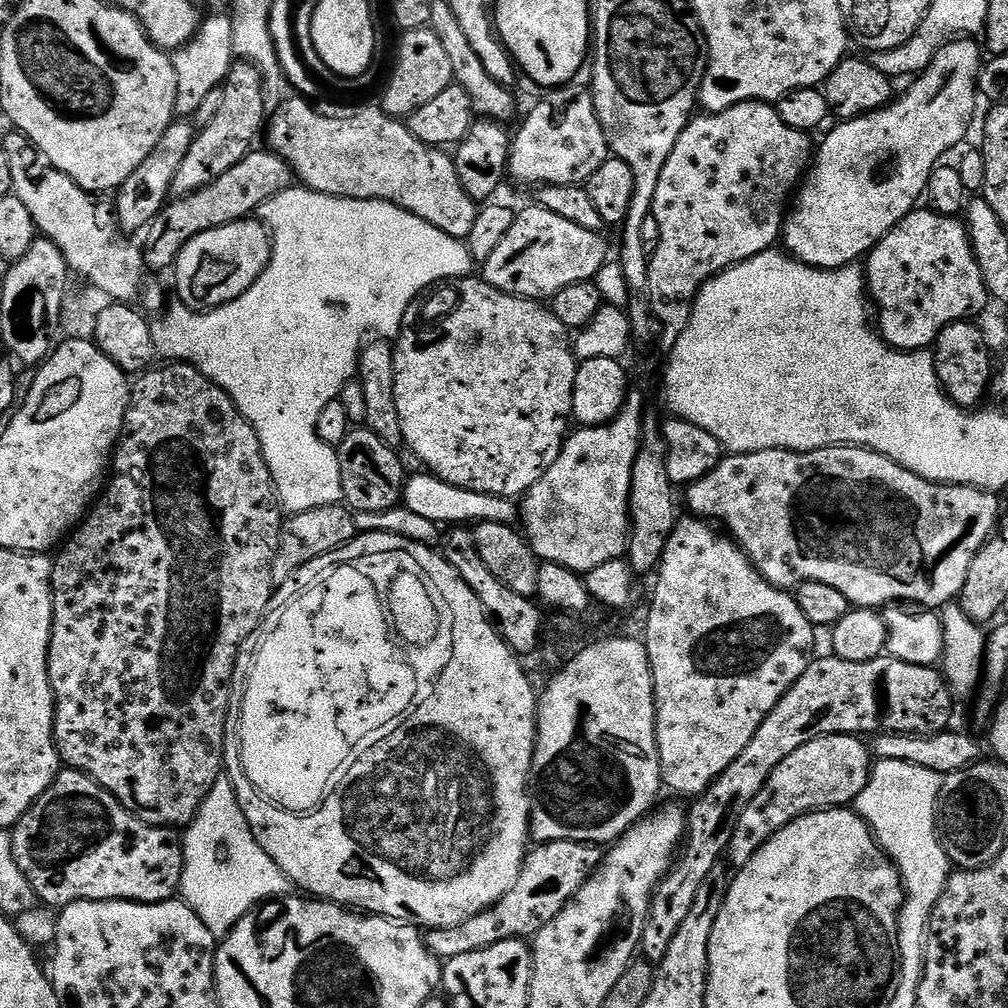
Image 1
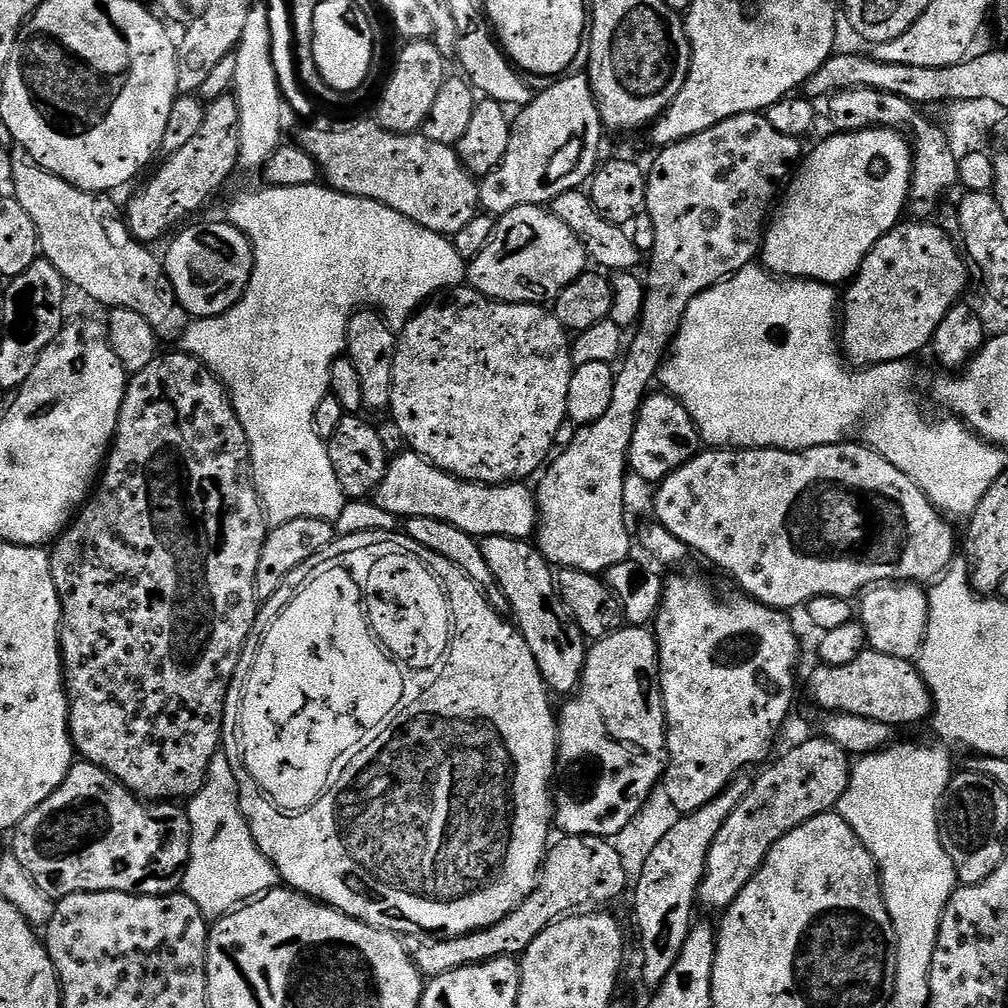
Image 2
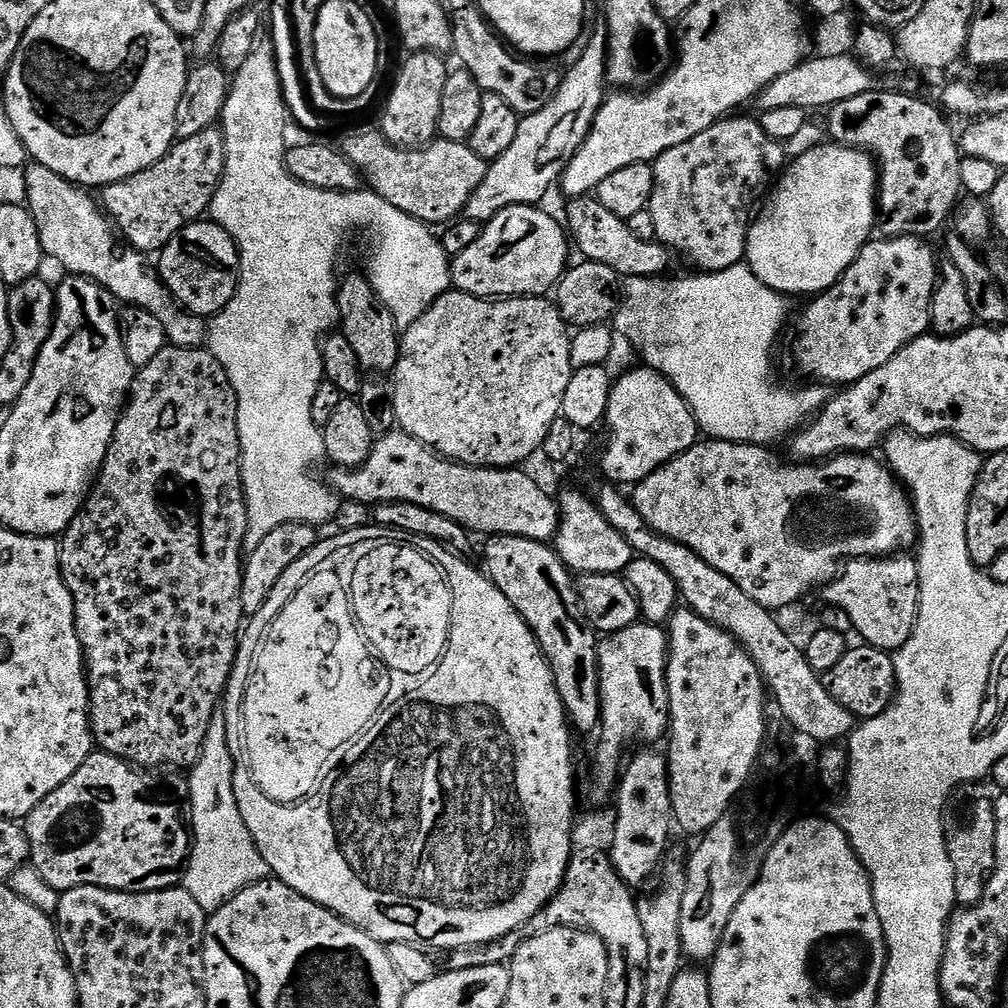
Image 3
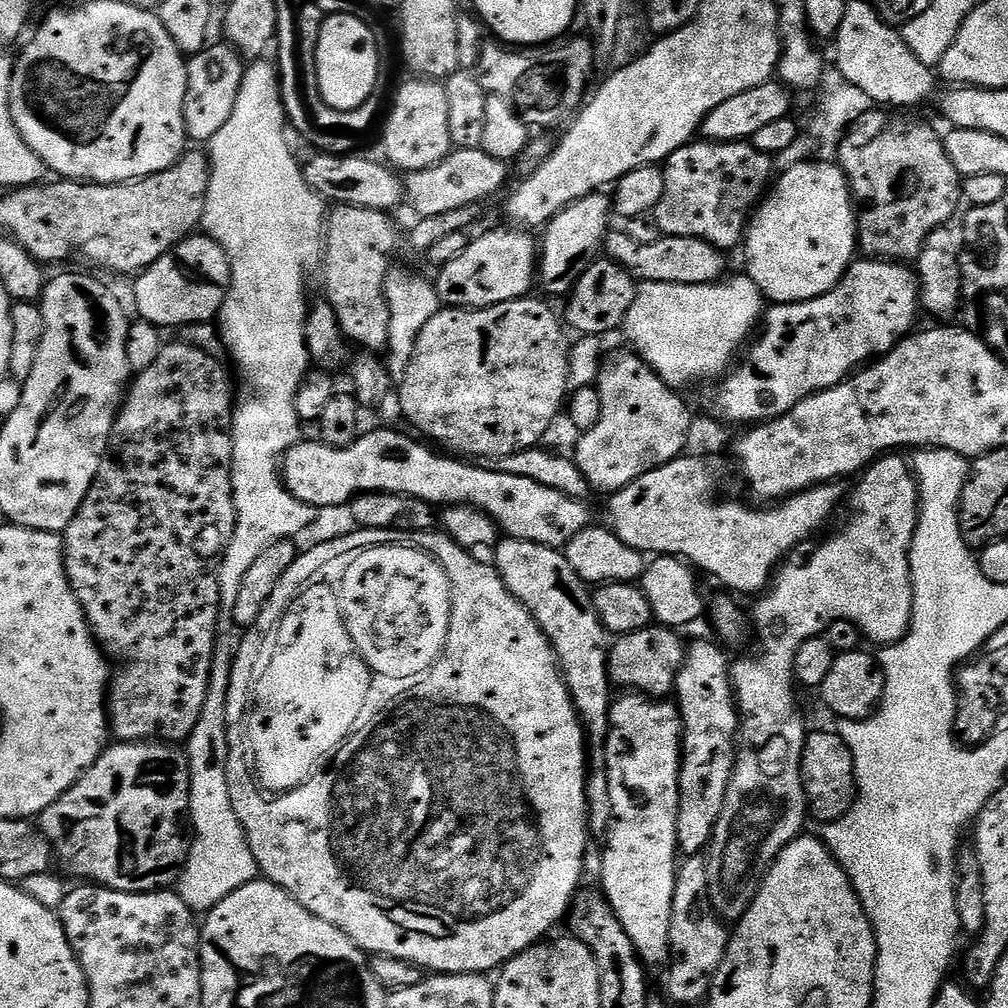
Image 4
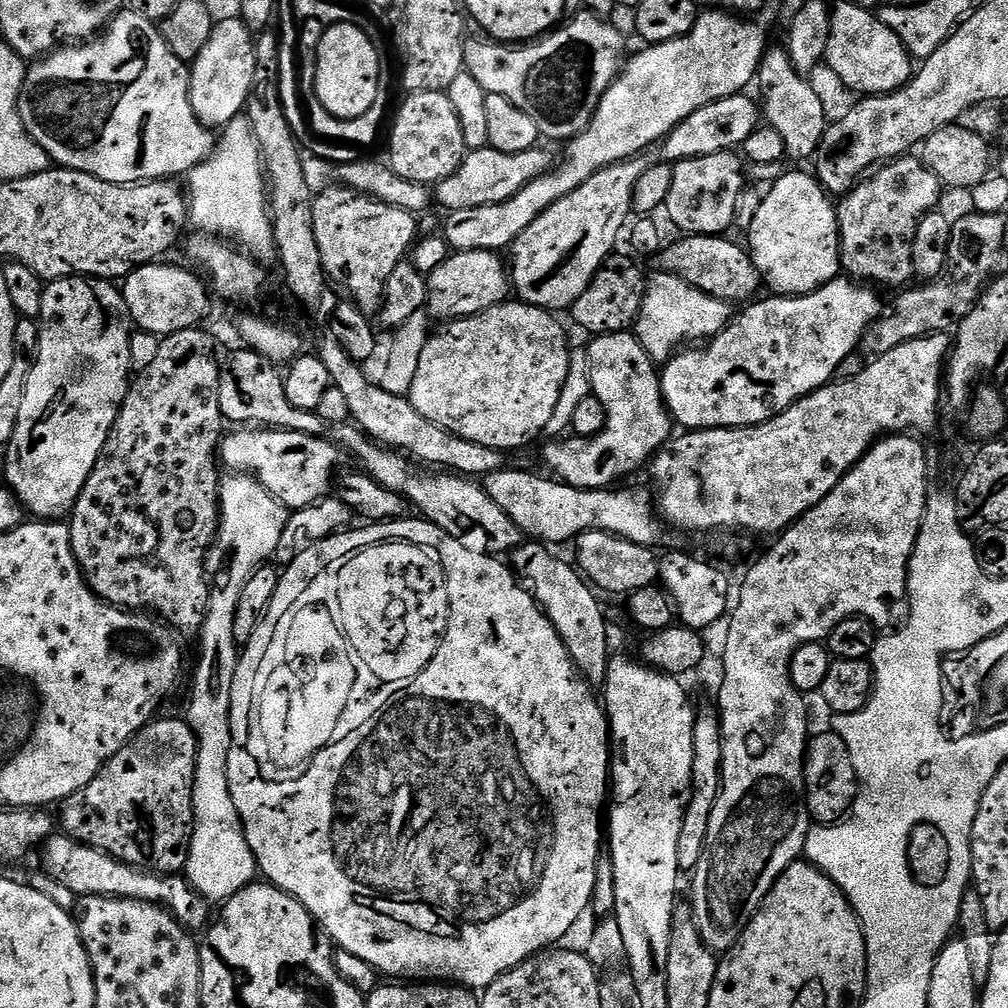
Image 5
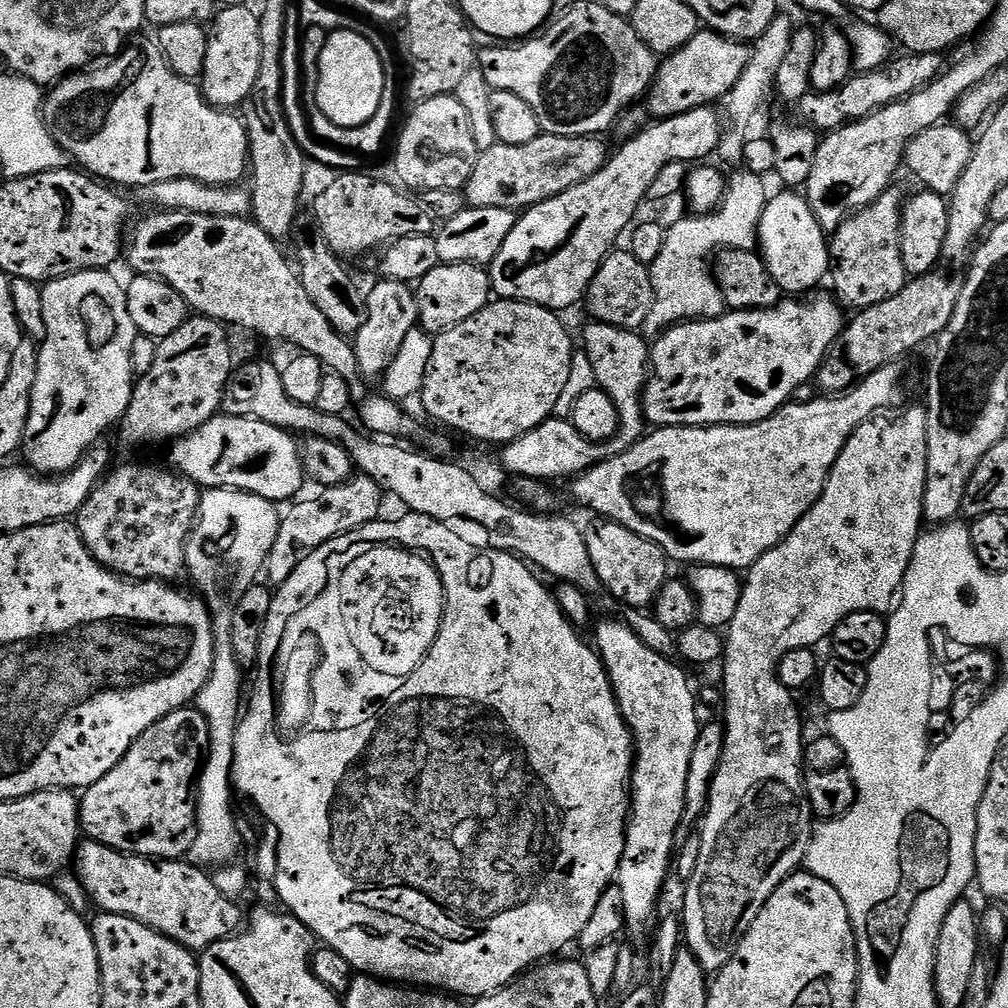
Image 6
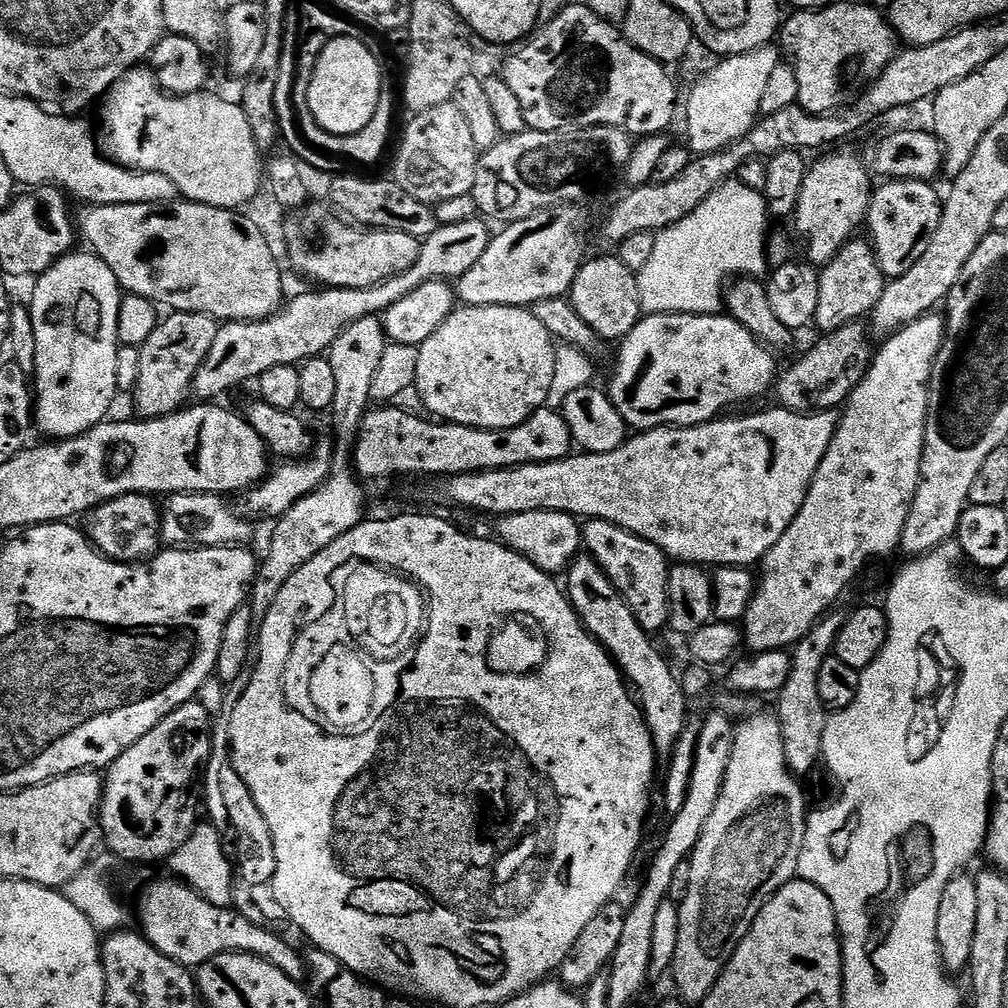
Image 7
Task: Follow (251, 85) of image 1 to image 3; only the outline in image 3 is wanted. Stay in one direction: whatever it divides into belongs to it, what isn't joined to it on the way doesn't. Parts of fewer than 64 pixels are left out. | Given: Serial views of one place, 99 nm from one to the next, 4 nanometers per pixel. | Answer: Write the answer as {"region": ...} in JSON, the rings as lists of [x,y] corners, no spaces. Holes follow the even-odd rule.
{"region":[[[213,126],[202,130],[202,134],[194,134],[194,138],[177,139],[171,150],[158,163],[134,174],[125,180],[119,180],[103,189],[102,208],[115,231],[128,239],[127,243],[137,252],[145,254],[159,253],[167,246],[187,224],[197,223],[200,216],[212,207],[212,199],[224,177],[226,166],[226,142],[224,133],[219,127]]]}

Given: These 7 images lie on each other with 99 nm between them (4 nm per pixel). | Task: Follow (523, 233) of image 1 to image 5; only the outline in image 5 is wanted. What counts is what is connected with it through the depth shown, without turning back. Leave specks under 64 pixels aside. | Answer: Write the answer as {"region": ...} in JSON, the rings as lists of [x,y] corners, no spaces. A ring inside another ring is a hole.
{"region":[[[470,250],[469,252],[452,252],[438,270],[427,273],[428,286],[427,311],[440,322],[451,322],[466,316],[476,316],[487,308],[501,303],[505,299],[504,291],[509,291],[510,276],[506,264],[495,252]]]}

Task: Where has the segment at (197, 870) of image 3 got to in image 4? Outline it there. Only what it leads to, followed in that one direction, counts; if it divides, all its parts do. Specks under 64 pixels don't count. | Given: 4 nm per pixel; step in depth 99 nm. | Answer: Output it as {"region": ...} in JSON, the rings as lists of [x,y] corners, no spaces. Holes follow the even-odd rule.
{"region":[[[224,614],[220,618],[219,635],[216,638],[216,653],[212,659],[210,670],[210,684],[206,690],[206,702],[202,706],[202,714],[198,718],[198,724],[186,741],[188,754],[188,769],[192,775],[192,811],[190,813],[190,828],[194,835],[191,837],[192,849],[188,851],[188,861],[183,872],[180,873],[178,891],[182,902],[190,906],[197,914],[207,913],[222,898],[234,894],[242,886],[246,886],[251,880],[257,879],[258,869],[256,859],[248,845],[246,834],[242,830],[242,822],[238,822],[238,814],[234,814],[234,806],[230,806],[230,790],[226,786],[226,766],[228,756],[228,732],[227,732],[227,691],[230,690],[232,672],[232,658],[234,655],[234,636],[231,632],[234,625],[231,615]]]}

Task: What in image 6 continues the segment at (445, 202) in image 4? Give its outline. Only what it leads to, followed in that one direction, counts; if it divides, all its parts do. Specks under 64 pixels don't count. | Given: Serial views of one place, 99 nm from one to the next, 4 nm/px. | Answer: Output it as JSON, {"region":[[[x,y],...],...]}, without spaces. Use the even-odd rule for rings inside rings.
{"region":[[[542,134],[526,146],[497,143],[476,157],[476,169],[466,185],[466,200],[474,208],[527,210],[534,204],[562,194],[595,174],[610,152],[596,136]]]}

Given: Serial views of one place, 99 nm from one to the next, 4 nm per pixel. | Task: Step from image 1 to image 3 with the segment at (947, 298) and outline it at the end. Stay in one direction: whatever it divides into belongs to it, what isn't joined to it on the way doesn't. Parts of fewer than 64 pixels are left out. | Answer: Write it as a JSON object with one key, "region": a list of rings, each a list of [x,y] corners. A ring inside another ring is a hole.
{"region":[[[893,236],[891,238],[873,238],[869,240],[861,248],[858,258],[854,258],[854,262],[846,270],[843,278],[833,288],[827,288],[825,292],[815,297],[809,303],[812,305],[801,314],[800,321],[796,324],[796,337],[792,340],[792,356],[796,359],[797,366],[806,375],[813,376],[816,379],[813,381],[819,382],[821,385],[840,384],[836,386],[847,386],[866,378],[866,374],[878,370],[878,366],[886,366],[886,362],[890,362],[890,358],[894,358],[894,354],[898,354],[898,350],[902,350],[910,342],[917,340],[919,336],[925,335],[930,328],[930,306],[932,305],[938,279],[938,259],[936,260],[936,256],[932,253],[932,248],[928,244],[931,243],[927,239],[918,236]]]}

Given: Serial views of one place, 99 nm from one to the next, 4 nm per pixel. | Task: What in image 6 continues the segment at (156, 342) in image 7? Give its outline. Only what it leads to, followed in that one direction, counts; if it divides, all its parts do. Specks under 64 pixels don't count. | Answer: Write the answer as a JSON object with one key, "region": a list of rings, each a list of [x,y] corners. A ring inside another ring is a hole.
{"region":[[[193,315],[185,320],[178,330],[163,337],[155,345],[144,377],[135,381],[130,406],[122,421],[124,436],[132,444],[160,444],[163,440],[175,442],[181,436],[189,436],[198,430],[210,418],[221,411],[226,395],[228,381],[234,372],[232,364],[232,348],[228,345],[229,329],[221,321],[212,320],[209,316]]]}

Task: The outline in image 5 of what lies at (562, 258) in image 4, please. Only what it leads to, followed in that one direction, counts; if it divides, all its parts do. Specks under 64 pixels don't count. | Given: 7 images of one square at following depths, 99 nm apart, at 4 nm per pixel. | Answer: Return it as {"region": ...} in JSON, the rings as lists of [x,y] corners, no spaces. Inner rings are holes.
{"region":[[[644,158],[623,160],[620,164],[612,164],[609,168],[602,168],[592,175],[582,186],[575,188],[570,194],[566,194],[558,202],[554,202],[522,234],[512,243],[510,255],[510,284],[521,301],[532,304],[535,308],[571,309],[578,298],[586,290],[601,266],[606,263],[609,256],[617,251],[616,243],[622,240],[622,233],[633,215],[632,199],[634,198],[634,186],[642,174],[646,174],[649,161]]]}

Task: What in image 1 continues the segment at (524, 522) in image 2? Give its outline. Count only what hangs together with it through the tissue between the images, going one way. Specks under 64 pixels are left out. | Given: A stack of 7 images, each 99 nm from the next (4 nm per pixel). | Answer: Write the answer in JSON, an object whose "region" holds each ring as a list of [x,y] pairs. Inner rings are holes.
{"region":[[[431,474],[409,475],[404,485],[403,507],[433,521],[437,526],[475,526],[482,522],[512,524],[518,516],[515,499],[485,492],[471,492]]]}

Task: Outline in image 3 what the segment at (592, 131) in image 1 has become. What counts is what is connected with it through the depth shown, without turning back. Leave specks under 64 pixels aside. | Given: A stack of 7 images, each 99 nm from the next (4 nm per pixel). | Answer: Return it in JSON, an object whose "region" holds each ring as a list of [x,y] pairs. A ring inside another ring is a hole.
{"region":[[[600,25],[592,32],[588,45],[572,64],[572,69],[563,73],[560,85],[552,101],[534,114],[523,117],[518,126],[518,135],[510,142],[510,150],[488,165],[482,186],[470,194],[463,215],[481,226],[494,219],[502,210],[519,204],[541,203],[540,199],[561,183],[564,170],[586,142],[594,118],[606,99],[608,74],[608,25]]]}

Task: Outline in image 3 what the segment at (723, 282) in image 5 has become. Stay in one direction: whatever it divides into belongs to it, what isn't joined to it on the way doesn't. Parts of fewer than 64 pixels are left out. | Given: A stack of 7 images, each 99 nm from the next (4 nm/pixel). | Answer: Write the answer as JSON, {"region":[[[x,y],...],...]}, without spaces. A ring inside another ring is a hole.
{"region":[[[595,195],[578,196],[567,201],[568,203],[568,220],[566,219],[566,228],[570,233],[571,239],[574,241],[574,248],[581,252],[584,260],[593,260],[602,266],[610,266],[617,272],[621,278],[633,276],[634,278],[660,278],[664,271],[668,268],[669,249],[656,240],[650,242],[642,242],[642,238],[637,238],[630,231],[627,220],[618,218],[618,214],[610,214],[610,210],[606,210],[606,206],[602,206],[602,202],[596,200]]]}

